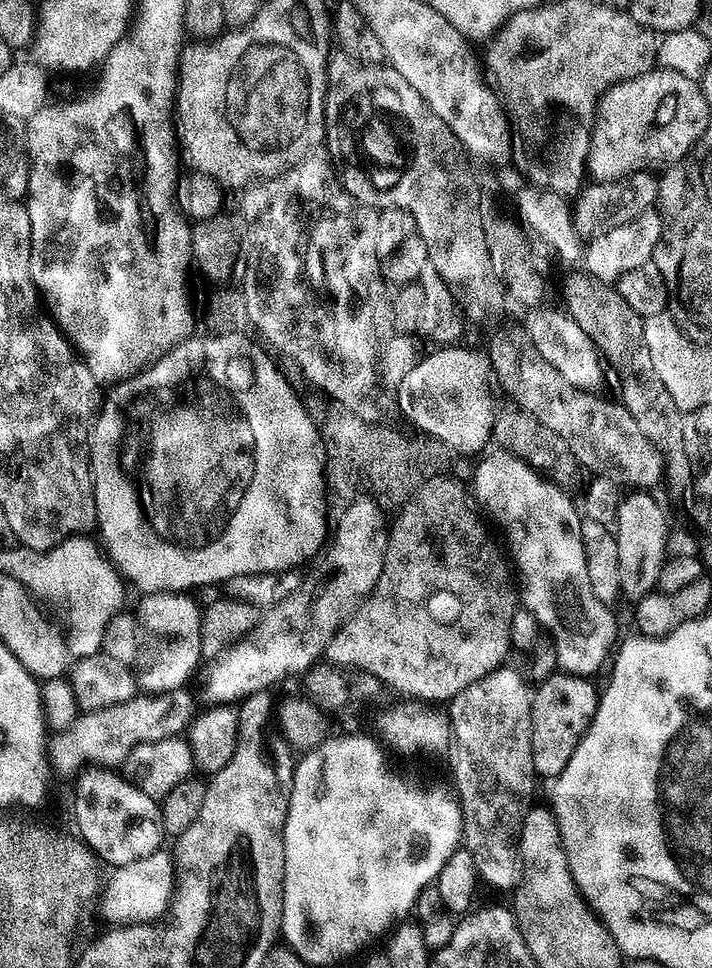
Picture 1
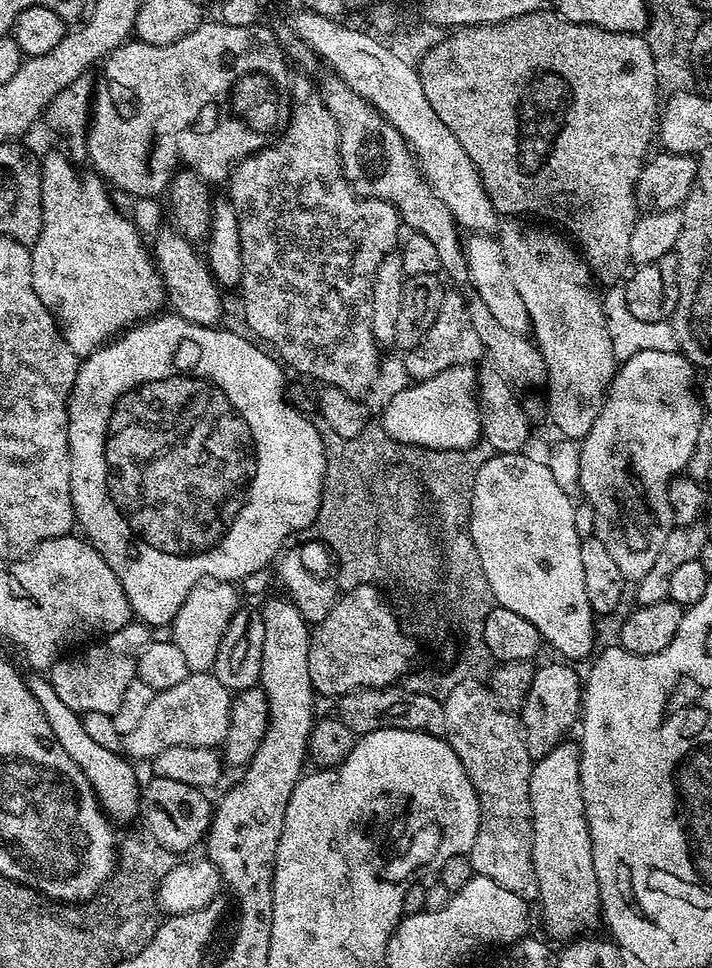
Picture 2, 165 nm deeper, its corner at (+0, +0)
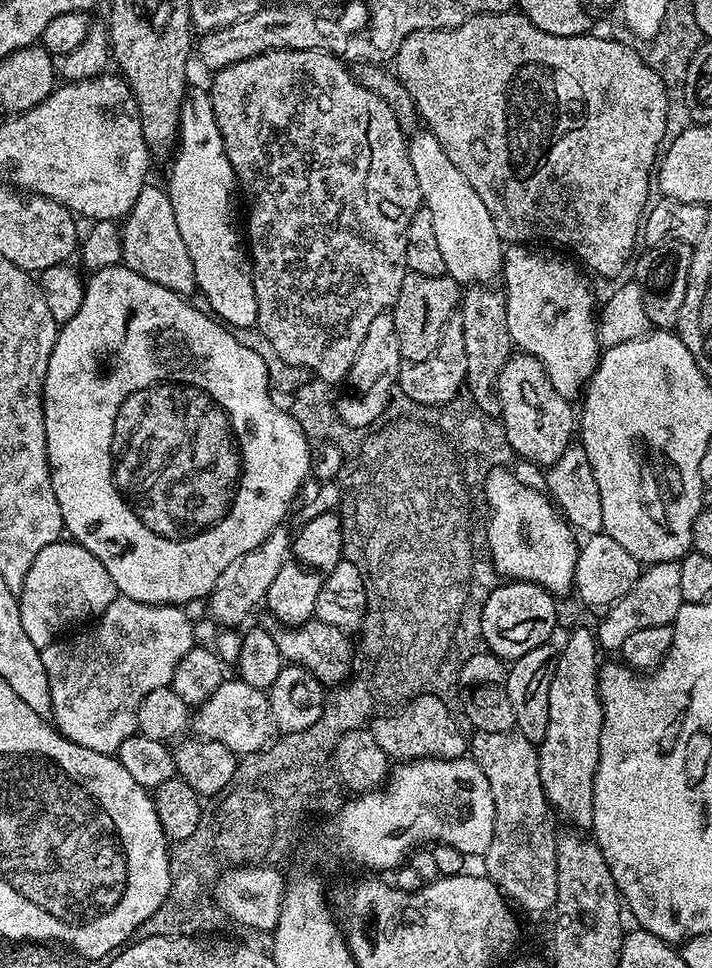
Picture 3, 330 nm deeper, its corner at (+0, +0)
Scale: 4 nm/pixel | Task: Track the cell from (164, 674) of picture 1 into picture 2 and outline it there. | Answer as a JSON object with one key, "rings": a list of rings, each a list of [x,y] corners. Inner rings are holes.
{"rings":[[[201,580],[186,594],[178,614],[170,625],[170,639],[182,650],[189,673],[211,672],[214,658],[218,656],[218,646],[230,618],[242,607],[242,600],[236,593],[237,585],[227,580]]]}

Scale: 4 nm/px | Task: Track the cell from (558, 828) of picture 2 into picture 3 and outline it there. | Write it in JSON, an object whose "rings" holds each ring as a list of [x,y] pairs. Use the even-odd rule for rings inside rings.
{"rings":[[[590,627],[576,628],[568,636],[564,649],[559,649],[554,666],[554,678],[550,678],[550,726],[546,726],[546,738],[538,746],[540,761],[538,774],[542,778],[544,797],[548,799],[548,807],[561,821],[569,820],[576,830],[591,829],[594,818],[594,774],[598,770],[598,754],[602,738],[602,702],[598,690],[600,665],[602,663],[601,649],[598,647],[596,633]]]}

